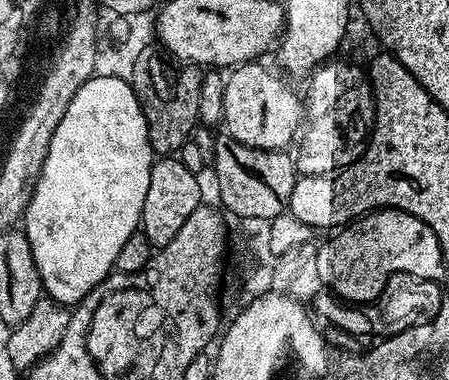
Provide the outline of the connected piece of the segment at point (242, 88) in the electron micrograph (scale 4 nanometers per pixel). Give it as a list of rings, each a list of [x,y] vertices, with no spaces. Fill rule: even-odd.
[[[262,62],[240,64],[225,77],[221,123],[226,126],[228,135],[244,146],[266,151],[286,150],[295,143],[299,135],[304,119],[304,104],[299,93],[297,96],[285,84],[287,81],[271,68],[265,68]]]

